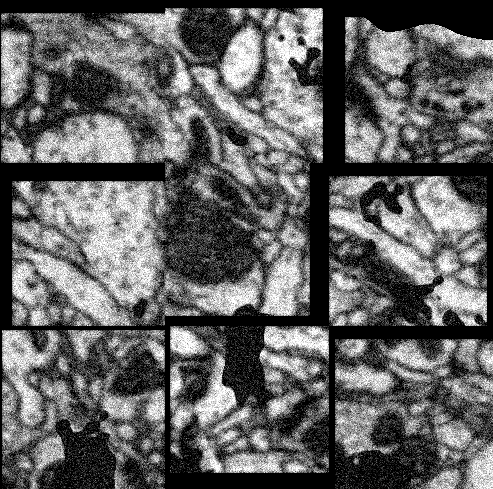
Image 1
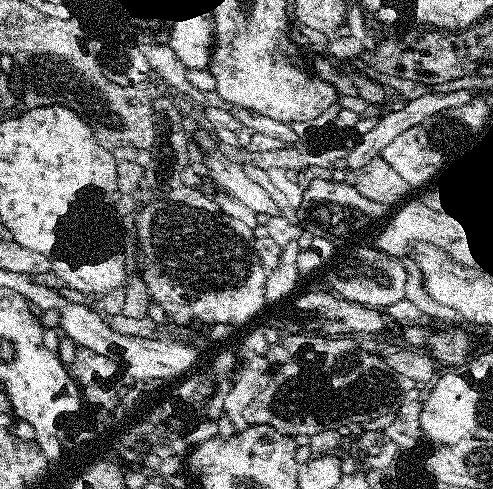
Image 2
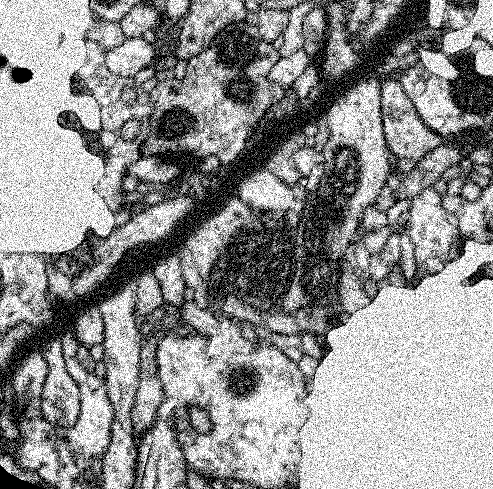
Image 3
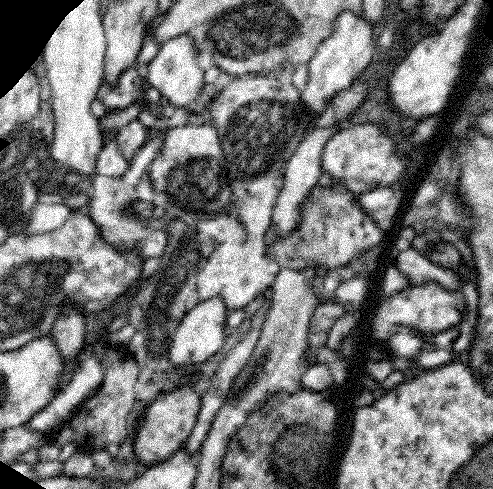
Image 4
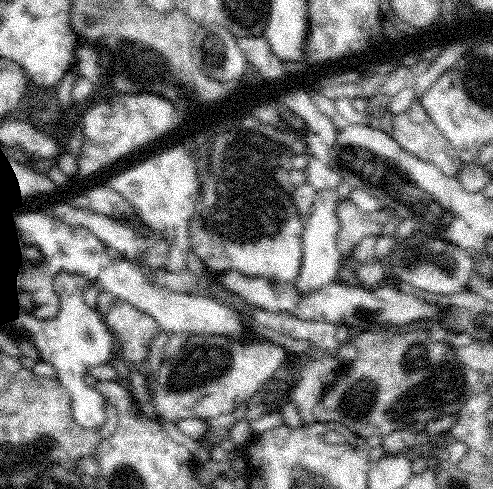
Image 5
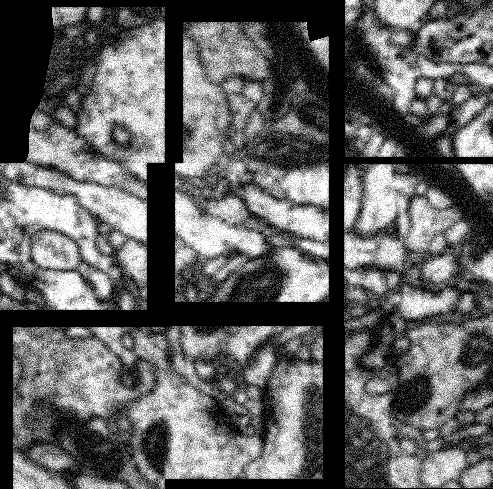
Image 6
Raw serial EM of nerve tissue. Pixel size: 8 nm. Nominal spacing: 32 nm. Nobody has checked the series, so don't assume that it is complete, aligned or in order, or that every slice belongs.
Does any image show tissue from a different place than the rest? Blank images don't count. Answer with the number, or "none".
4

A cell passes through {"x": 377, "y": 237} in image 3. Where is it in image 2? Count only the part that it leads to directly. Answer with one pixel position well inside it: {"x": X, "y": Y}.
{"x": 263, "y": 143}

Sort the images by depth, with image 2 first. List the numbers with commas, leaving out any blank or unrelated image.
2, 5, 1, 6, 3

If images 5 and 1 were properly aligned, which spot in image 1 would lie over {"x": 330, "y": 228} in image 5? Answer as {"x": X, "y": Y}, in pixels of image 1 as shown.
{"x": 292, "y": 280}

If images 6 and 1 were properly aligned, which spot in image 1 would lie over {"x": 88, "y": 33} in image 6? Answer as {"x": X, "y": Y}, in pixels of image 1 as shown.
{"x": 28, "y": 112}

